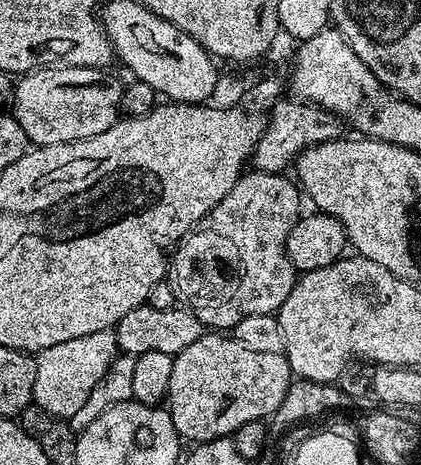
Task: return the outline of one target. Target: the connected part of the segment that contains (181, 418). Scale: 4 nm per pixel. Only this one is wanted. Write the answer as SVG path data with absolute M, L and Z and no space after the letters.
M203 332L200 340L188 344L188 348L174 355L172 380L168 384L168 409L172 424L179 438L190 444L230 438L243 424L269 419L276 408L280 408L280 400L284 400L284 392L288 392L291 381L290 365L285 354L251 352L225 333Z

